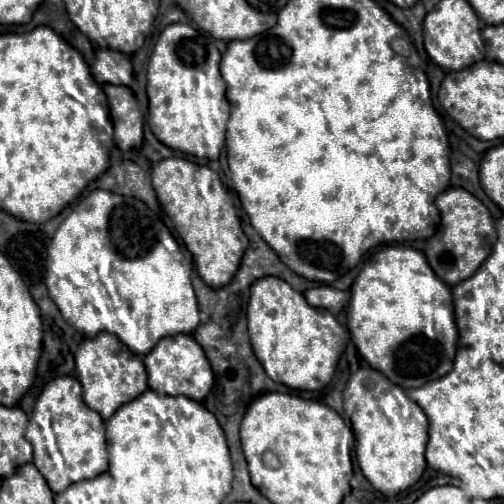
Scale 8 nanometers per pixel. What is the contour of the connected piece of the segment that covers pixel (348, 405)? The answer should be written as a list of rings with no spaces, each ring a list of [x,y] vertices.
[[[360,368],[356,374],[352,374],[344,388],[344,410],[352,420],[352,430],[356,438],[356,458],[368,482],[384,496],[396,496],[398,492],[404,492],[406,488],[414,486],[426,468],[424,450],[428,442],[428,418],[422,408],[418,408],[418,404],[414,404],[400,386],[392,384],[378,370]]]

